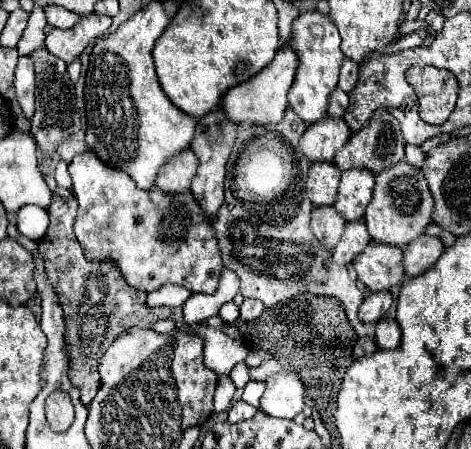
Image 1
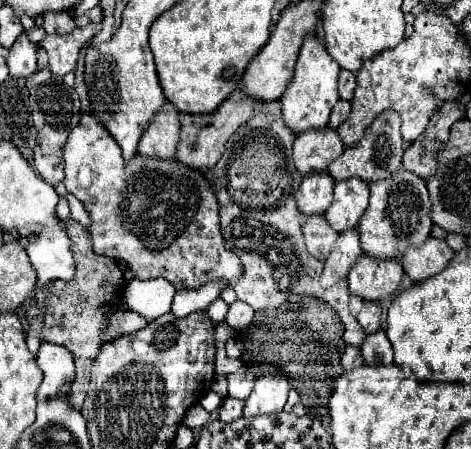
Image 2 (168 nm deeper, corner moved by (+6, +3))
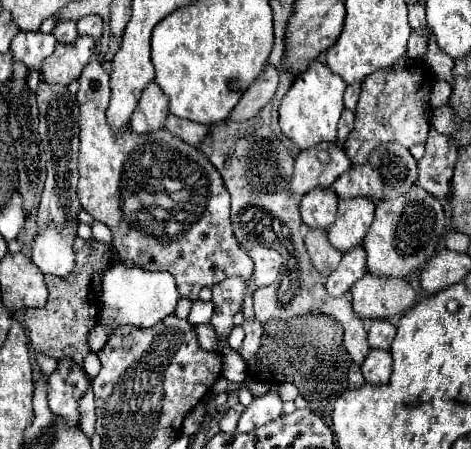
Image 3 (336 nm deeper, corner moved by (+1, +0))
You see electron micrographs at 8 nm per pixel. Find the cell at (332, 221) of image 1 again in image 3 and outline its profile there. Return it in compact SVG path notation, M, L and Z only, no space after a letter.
M311 228L305 236L305 248L311 256L311 262L313 266L323 274L331 274L339 262L341 262L341 252L337 248L331 246L329 238L327 238L327 232L323 228Z

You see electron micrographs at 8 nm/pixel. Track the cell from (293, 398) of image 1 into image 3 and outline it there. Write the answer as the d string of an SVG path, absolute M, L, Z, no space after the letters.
M271 384L269 392L253 398L253 402L241 414L237 432L251 432L271 420L277 420L283 414L283 400L279 394L279 384Z

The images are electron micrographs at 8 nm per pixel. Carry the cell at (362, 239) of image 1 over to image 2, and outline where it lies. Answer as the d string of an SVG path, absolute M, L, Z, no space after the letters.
M348 229L346 233L340 233L332 255L324 263L324 271L320 277L322 285L330 287L336 281L344 279L360 255L362 255L362 249L360 249L360 241L358 241L358 231Z

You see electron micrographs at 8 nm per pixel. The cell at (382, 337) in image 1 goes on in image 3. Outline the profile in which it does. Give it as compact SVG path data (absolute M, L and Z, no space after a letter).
M369 350L365 362L361 364L363 376L371 384L387 384L393 372L393 358L389 350Z

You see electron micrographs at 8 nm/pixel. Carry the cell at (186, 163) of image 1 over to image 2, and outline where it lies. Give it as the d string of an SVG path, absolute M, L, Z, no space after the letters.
M164 103L138 141L138 151L148 157L176 157L176 145L180 139L178 111L172 103Z

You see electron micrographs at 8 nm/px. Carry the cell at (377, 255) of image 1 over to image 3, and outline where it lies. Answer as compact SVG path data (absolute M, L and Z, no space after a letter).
M365 272L351 288L353 310L361 318L389 318L415 304L415 290L407 280L371 276Z

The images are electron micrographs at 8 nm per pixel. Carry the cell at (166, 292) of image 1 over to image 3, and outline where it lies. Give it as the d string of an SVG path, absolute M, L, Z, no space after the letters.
M113 264L103 274L103 292L101 292L101 318L115 320L119 324L131 324L137 328L149 328L161 322L165 316L173 314L179 300L175 280L167 272L147 272L143 268L127 268L123 264Z

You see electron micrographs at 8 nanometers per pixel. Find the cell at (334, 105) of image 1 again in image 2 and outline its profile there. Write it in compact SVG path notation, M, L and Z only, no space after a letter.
M340 99L340 101L334 105L334 109L332 109L332 115L330 115L330 123L328 123L328 127L330 127L330 129L338 129L338 125L342 125L342 123L348 119L350 111L352 111L350 103Z

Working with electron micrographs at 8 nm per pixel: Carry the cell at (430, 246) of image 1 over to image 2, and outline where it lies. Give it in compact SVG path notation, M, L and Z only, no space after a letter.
M428 237L422 249L410 249L406 257L402 257L402 267L410 275L412 281L424 281L426 277L438 275L454 257L454 251L446 241Z

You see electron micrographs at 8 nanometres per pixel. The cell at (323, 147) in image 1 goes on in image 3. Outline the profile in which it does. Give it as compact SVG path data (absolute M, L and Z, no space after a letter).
M317 144L315 148L301 150L295 158L295 172L289 184L297 196L307 194L311 188L329 188L343 172L347 172L351 160L337 144Z

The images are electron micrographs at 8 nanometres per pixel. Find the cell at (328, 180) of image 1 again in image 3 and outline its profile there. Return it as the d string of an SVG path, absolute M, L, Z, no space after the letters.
M313 188L303 196L299 212L309 228L329 228L337 214L337 196L331 188Z

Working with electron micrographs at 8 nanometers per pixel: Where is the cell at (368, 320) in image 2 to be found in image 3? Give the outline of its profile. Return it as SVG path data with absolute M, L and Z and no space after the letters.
M373 320L371 328L369 328L369 334L367 334L369 346L371 348L389 350L395 332L397 332L397 328L391 322L387 322L387 320Z

